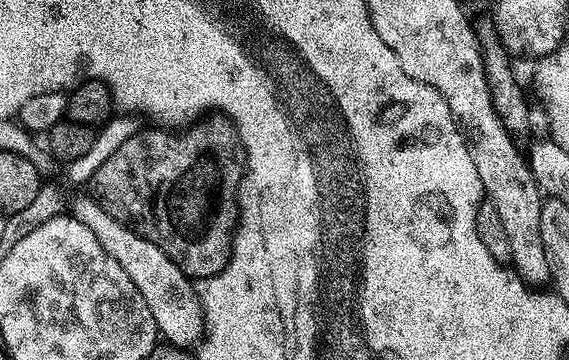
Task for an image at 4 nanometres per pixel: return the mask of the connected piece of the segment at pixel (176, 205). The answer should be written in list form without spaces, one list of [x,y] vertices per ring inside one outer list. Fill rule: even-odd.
[[[207,114],[194,122],[188,123],[186,127],[174,136],[174,131],[164,130],[162,127],[151,128],[133,135],[129,141],[122,143],[117,152],[99,170],[97,170],[93,179],[94,199],[98,200],[99,205],[109,213],[113,218],[117,218],[126,228],[131,228],[138,236],[153,242],[180,268],[189,278],[203,276],[202,278],[214,278],[222,272],[227,263],[231,261],[232,245],[235,238],[235,229],[239,227],[239,218],[241,209],[239,206],[239,197],[243,186],[243,174],[247,171],[247,150],[243,146],[240,131],[235,127],[230,117],[226,114]]]

